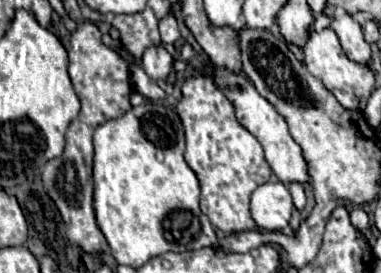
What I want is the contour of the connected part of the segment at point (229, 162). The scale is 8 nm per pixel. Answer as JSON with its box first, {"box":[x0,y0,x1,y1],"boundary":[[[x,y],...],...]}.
{"box":[178,76,272,234],"boundary":[[[196,76],[184,82],[178,114],[186,132],[184,160],[196,172],[202,188],[202,212],[226,234],[254,230],[256,224],[250,216],[250,196],[260,184],[266,184],[272,178],[260,142],[238,124],[230,100],[206,76]]]}

